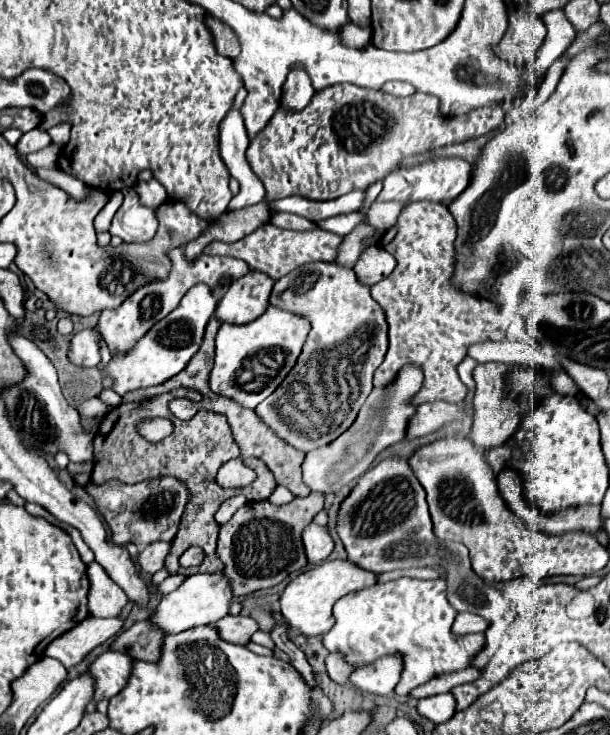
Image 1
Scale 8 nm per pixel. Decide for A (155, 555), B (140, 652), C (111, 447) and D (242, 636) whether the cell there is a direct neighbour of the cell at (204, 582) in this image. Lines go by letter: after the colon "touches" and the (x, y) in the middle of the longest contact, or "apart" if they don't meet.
A: apart
B: touches (156, 627)
C: touches (206, 572)
D: touches (220, 619)

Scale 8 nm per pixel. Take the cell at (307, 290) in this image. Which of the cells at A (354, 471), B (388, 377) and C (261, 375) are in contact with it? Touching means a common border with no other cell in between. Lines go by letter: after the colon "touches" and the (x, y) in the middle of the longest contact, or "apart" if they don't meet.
A: touches (344, 430)
B: touches (387, 332)
C: touches (300, 350)

